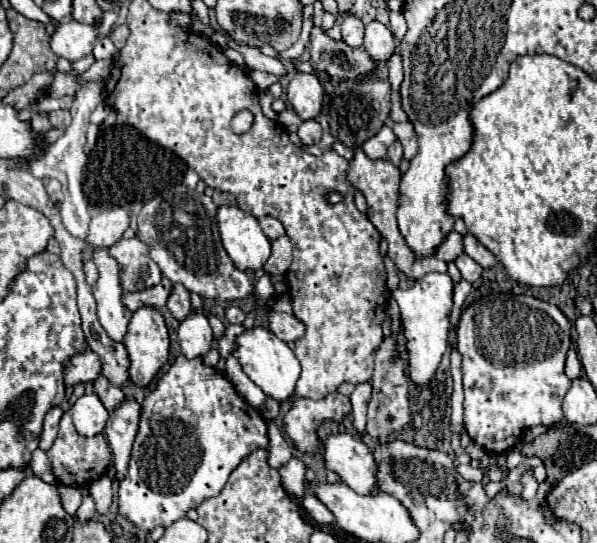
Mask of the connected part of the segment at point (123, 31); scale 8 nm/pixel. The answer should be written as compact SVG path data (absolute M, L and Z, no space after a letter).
M119 24L119 26L109 34L111 42L113 42L117 48L123 48L123 44L125 44L127 36L129 36L129 28L127 28L125 24Z

